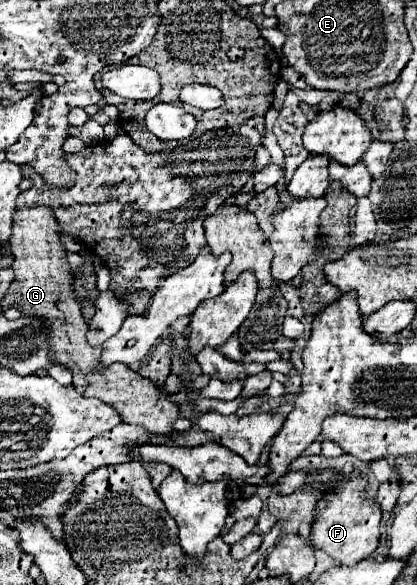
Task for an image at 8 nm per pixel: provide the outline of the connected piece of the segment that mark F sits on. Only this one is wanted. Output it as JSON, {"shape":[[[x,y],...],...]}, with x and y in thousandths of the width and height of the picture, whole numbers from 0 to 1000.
{"shape":[[[844,810],[835,821],[825,821],[820,834],[801,838],[811,844],[791,844],[782,865],[767,868],[753,882],[748,913],[743,913],[748,930],[830,968],[844,968],[844,964],[882,954],[911,926],[916,872],[902,855],[887,855],[878,848],[878,841],[873,841],[878,831],[882,831],[882,814]]]}

